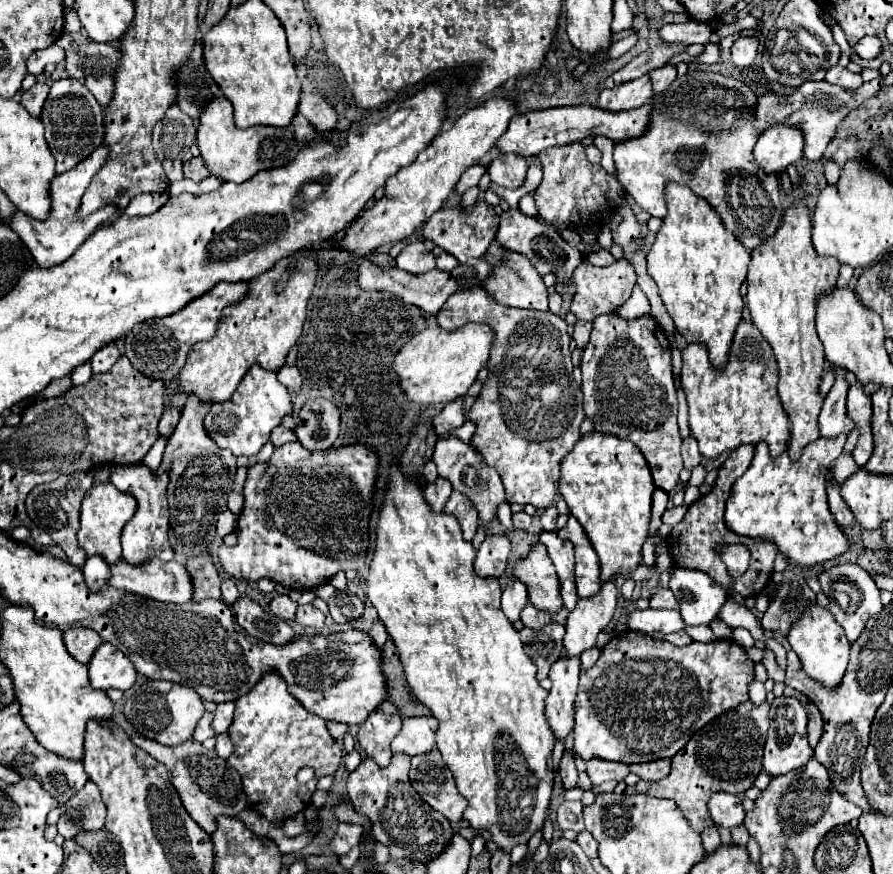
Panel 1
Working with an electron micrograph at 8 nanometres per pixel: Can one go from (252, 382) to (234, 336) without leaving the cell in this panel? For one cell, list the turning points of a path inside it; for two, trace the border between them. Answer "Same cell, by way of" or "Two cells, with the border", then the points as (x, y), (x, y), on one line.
Two cells, with the border (212, 403), (227, 402), (240, 385), (250, 366), (257, 364), (264, 370), (277, 371)

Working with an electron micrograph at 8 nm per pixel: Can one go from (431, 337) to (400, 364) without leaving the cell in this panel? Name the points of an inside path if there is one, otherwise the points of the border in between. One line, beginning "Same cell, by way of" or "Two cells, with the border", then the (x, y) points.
Same cell, by way of (416, 351)

